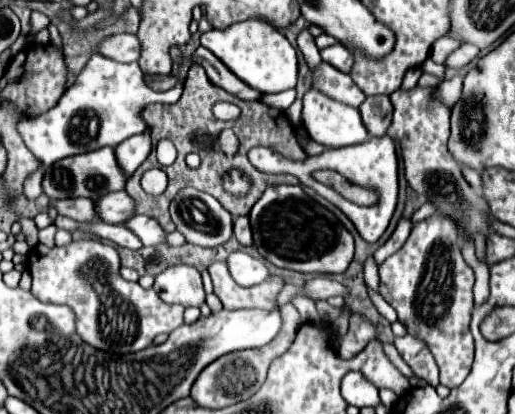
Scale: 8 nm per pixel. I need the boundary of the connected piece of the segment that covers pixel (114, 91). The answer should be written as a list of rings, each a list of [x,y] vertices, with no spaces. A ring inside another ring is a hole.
[[[95,53],[95,55],[91,55],[91,59],[83,67],[83,71],[79,73],[77,81],[65,91],[61,101],[37,119],[21,119],[19,133],[23,135],[23,141],[29,147],[29,151],[35,153],[35,157],[43,163],[43,167],[49,167],[51,163],[63,159],[63,155],[89,153],[89,151],[95,151],[95,149],[101,149],[107,145],[117,147],[127,137],[143,133],[147,129],[147,125],[141,119],[141,109],[145,105],[149,105],[149,103],[175,103],[179,97],[181,97],[181,83],[169,91],[163,91],[163,93],[151,91],[143,83],[143,73],[141,73],[137,63],[117,63],[117,61],[111,61],[111,59]]]

